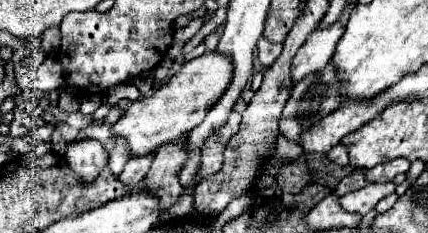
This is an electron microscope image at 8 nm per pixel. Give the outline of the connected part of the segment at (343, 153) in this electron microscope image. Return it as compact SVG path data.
M343 144L333 146L333 150L329 150L329 152L327 152L327 158L329 158L331 162L337 162L339 166L347 166L347 164L349 164L347 150L345 150L345 146L343 146Z

